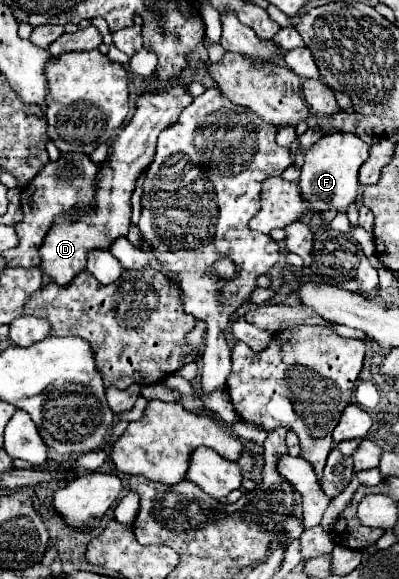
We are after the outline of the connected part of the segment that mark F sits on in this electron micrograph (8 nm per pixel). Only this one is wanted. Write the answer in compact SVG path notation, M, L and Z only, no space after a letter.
M350 132L324 134L304 154L304 166L300 174L300 188L304 200L312 206L312 212L324 212L330 208L346 210L358 196L358 170L368 160L370 146Z

